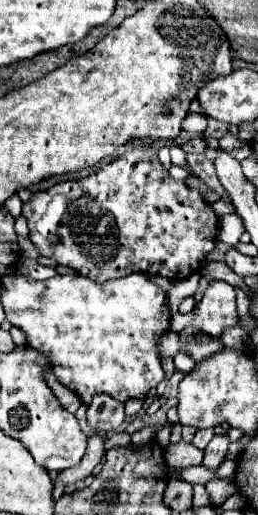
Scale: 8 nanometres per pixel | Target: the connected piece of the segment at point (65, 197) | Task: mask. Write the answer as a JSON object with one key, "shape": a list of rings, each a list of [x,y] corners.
{"shape":[[[136,145],[84,179],[62,181],[46,191],[36,191],[24,203],[22,215],[28,221],[28,237],[40,255],[52,257],[60,265],[68,265],[98,283],[136,271],[182,281],[200,269],[206,255],[214,249],[218,235],[218,217],[210,205],[198,189],[190,189],[186,183],[170,177],[152,145]]]}

